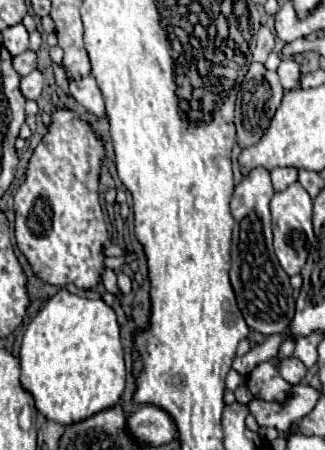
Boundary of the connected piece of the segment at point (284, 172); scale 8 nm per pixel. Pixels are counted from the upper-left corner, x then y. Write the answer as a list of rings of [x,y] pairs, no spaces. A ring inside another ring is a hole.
[[[279,167],[271,171],[271,181],[275,191],[285,191],[291,183],[297,181],[297,169],[293,167]]]

